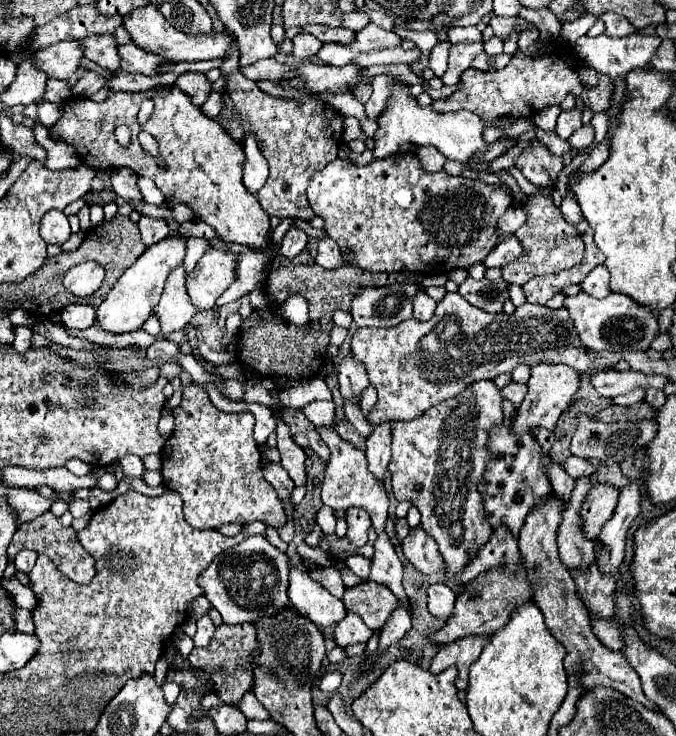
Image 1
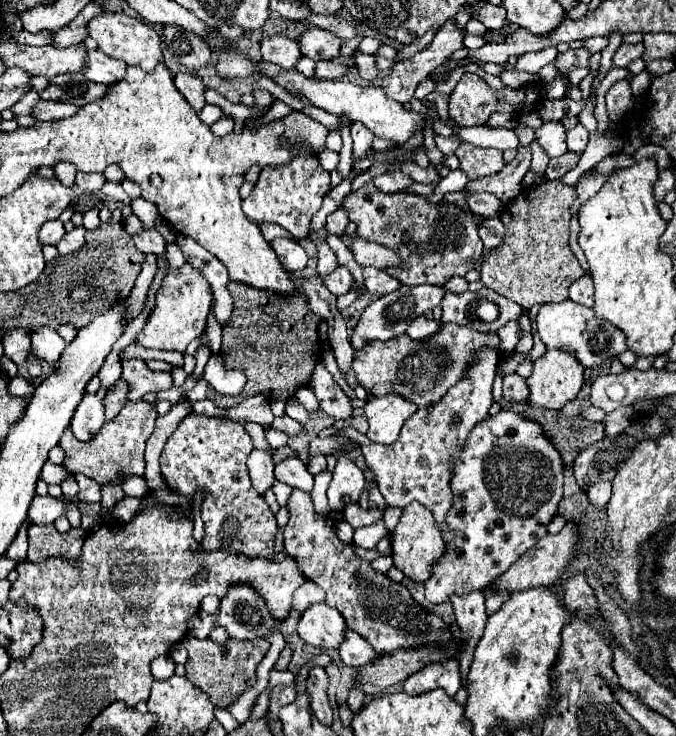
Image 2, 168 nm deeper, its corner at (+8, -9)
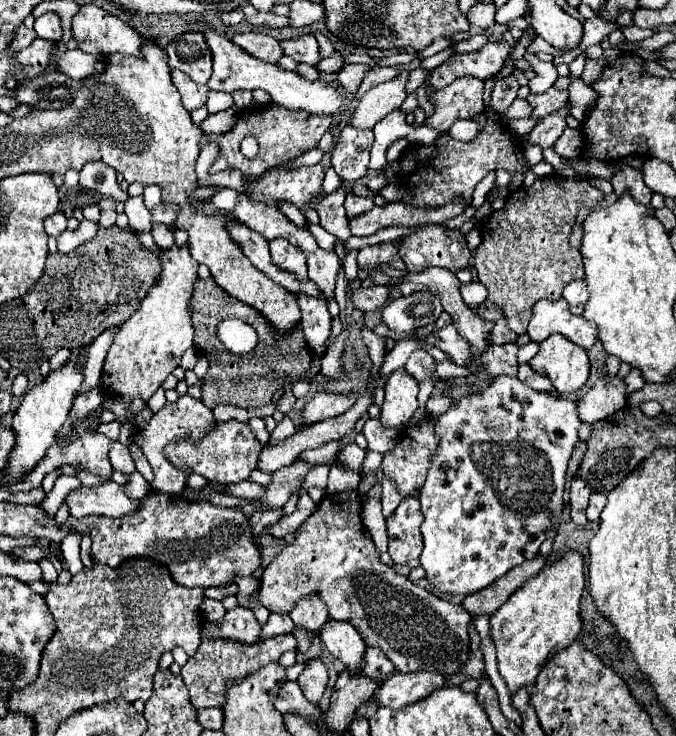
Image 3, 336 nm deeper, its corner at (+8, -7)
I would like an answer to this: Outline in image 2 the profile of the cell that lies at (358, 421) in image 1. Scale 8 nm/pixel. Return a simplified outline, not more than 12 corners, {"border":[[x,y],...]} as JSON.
{"border":[[318,363],[308,387],[332,419],[352,417],[352,399]]}

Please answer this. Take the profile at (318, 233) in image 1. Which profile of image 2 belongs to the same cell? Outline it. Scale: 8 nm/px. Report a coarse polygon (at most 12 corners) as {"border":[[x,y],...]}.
{"border":[[373,266],[363,268],[367,290],[389,294],[400,281]]}

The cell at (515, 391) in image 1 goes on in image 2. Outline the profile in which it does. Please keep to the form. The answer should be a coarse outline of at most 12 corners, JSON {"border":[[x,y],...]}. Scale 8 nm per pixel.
{"border":[[518,373],[504,377],[504,399],[524,403],[526,381]]}

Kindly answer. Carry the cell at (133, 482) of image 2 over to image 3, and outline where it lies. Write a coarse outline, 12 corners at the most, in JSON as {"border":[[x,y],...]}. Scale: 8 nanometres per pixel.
{"border":[[110,445],[110,463],[116,471],[134,473],[128,445]]}

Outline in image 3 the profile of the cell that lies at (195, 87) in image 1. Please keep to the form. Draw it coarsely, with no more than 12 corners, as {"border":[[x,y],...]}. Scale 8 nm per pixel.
{"border":[[172,71],[172,83],[186,111],[204,107],[208,87],[192,83],[182,71]]}

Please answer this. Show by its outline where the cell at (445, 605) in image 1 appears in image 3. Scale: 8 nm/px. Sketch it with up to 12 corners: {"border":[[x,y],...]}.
{"border":[[494,377],[432,419],[426,579],[554,537],[576,403]]}

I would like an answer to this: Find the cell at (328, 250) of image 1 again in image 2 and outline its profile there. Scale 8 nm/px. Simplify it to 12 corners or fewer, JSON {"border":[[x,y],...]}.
{"border":[[338,265],[322,275],[330,293],[344,295],[350,291],[352,275]]}

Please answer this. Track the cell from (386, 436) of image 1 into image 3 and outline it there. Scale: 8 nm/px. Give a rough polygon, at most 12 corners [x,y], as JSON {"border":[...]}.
{"border":[[400,367],[388,377],[380,421],[408,423],[418,409],[418,381]]}

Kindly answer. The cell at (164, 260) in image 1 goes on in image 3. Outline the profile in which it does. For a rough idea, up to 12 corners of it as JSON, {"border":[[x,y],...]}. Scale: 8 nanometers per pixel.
{"border":[[76,349],[24,395],[6,481],[22,479],[54,443],[82,379]]}

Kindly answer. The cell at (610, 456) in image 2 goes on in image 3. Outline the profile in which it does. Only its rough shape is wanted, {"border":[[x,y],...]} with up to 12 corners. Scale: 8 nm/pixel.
{"border":[[574,479],[570,489],[570,517],[584,527],[590,487]]}

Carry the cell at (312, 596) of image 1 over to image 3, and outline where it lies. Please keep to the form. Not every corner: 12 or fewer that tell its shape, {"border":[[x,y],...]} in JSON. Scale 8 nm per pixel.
{"border":[[326,621],[320,639],[352,675],[366,643],[352,625]]}

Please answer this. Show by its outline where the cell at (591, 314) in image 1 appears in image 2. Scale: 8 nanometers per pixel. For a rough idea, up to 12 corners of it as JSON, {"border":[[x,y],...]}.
{"border":[[574,301],[536,317],[548,349],[596,367],[626,351],[624,333]]}

